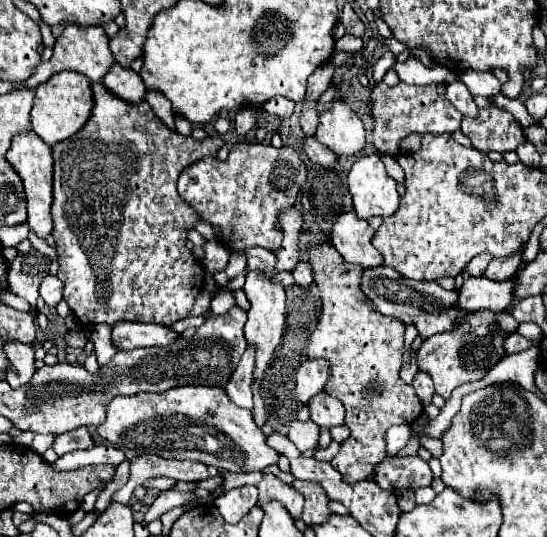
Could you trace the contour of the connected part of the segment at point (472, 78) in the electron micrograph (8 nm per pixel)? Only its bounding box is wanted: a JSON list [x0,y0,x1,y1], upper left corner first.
[460,71,502,97]

